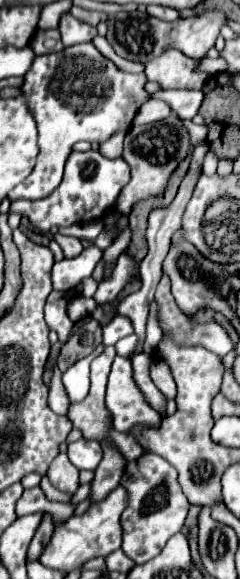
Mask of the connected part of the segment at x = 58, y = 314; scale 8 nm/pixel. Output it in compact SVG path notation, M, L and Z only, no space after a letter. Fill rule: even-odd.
M78 285L76 289L68 291L68 293L60 293L60 291L52 291L48 295L48 301L44 306L44 318L48 327L54 329L60 337L60 341L66 341L70 331L72 331L72 321L68 319L68 313L66 313L66 305L68 301L72 299L72 295L80 293L82 291L82 285Z

